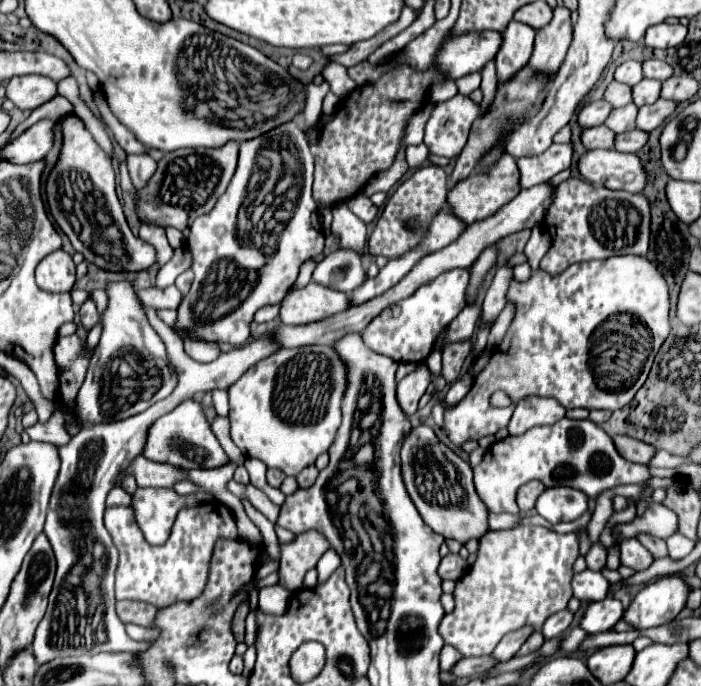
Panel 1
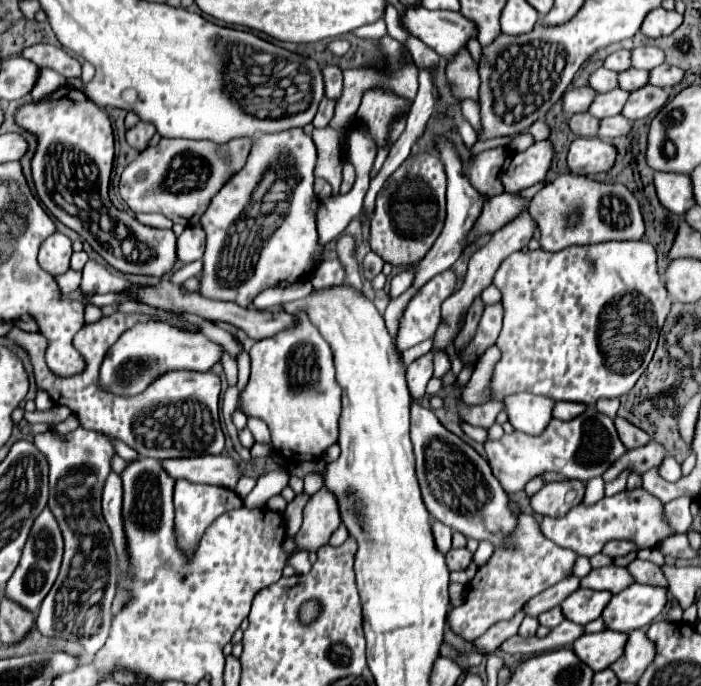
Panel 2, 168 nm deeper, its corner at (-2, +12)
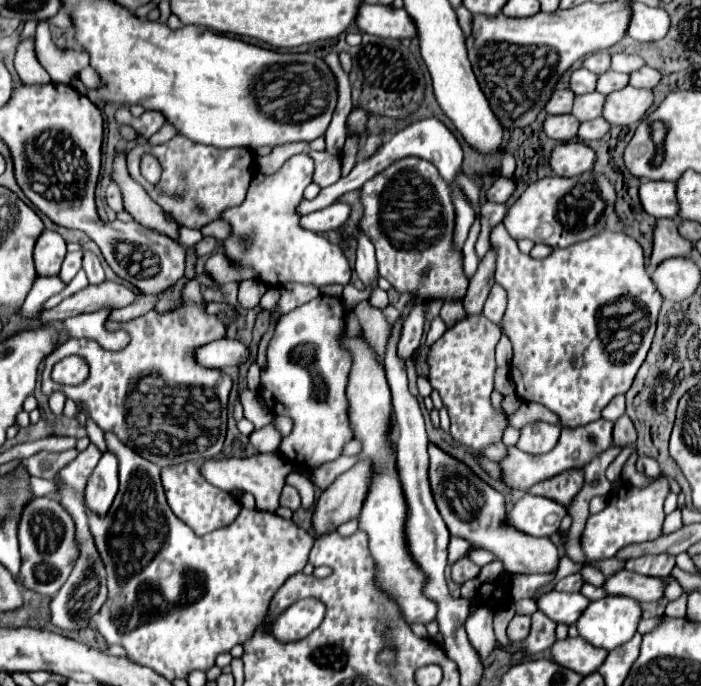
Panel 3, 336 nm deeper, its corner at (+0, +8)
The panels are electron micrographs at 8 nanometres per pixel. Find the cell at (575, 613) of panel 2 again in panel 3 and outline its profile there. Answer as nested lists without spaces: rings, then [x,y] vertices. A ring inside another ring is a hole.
[[[548,592],[538,598],[538,608],[554,622],[572,626],[578,622],[580,614],[588,608],[590,600],[580,592]]]

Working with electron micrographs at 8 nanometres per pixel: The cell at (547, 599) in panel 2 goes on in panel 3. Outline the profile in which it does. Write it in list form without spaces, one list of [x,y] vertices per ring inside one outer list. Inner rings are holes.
[[[572,574],[572,576],[566,576],[566,578],[558,580],[556,586],[554,586],[554,590],[558,590],[558,592],[578,592],[580,586],[582,586],[582,582],[584,580],[582,580],[580,574]]]

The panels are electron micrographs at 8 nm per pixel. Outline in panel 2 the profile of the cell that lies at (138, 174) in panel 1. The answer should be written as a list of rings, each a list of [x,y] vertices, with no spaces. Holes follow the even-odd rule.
[[[138,122],[136,126],[126,130],[126,142],[136,148],[136,150],[144,150],[148,146],[148,140],[156,134],[154,124],[146,124],[146,122]]]

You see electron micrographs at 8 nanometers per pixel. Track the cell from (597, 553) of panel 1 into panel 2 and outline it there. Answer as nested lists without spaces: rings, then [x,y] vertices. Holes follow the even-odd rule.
[[[610,540],[606,544],[606,548],[602,548],[602,552],[610,558],[616,558],[616,556],[626,556],[630,552],[638,552],[640,548],[634,544],[634,542],[628,542],[628,540]]]

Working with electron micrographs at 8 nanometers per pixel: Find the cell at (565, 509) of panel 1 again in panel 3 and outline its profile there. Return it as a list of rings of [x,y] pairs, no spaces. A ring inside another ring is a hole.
[[[524,494],[516,502],[512,512],[508,512],[508,520],[516,528],[532,536],[556,534],[564,516],[566,516],[566,508],[560,502],[532,494]]]

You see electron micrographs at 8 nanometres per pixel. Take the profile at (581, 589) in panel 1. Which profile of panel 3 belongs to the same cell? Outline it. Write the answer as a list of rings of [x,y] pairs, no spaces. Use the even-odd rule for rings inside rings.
[[[618,570],[616,574],[608,576],[602,584],[602,590],[608,594],[620,594],[620,596],[630,596],[640,602],[654,602],[662,596],[662,580],[660,578],[650,578],[642,576],[630,570]]]

